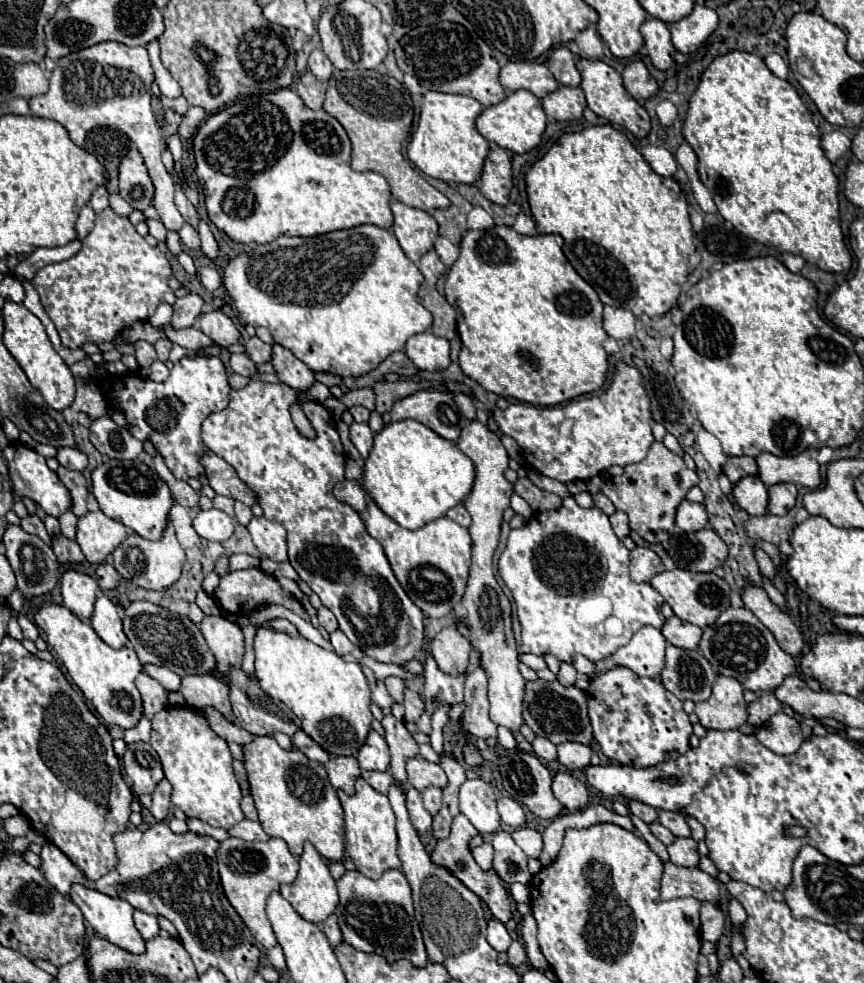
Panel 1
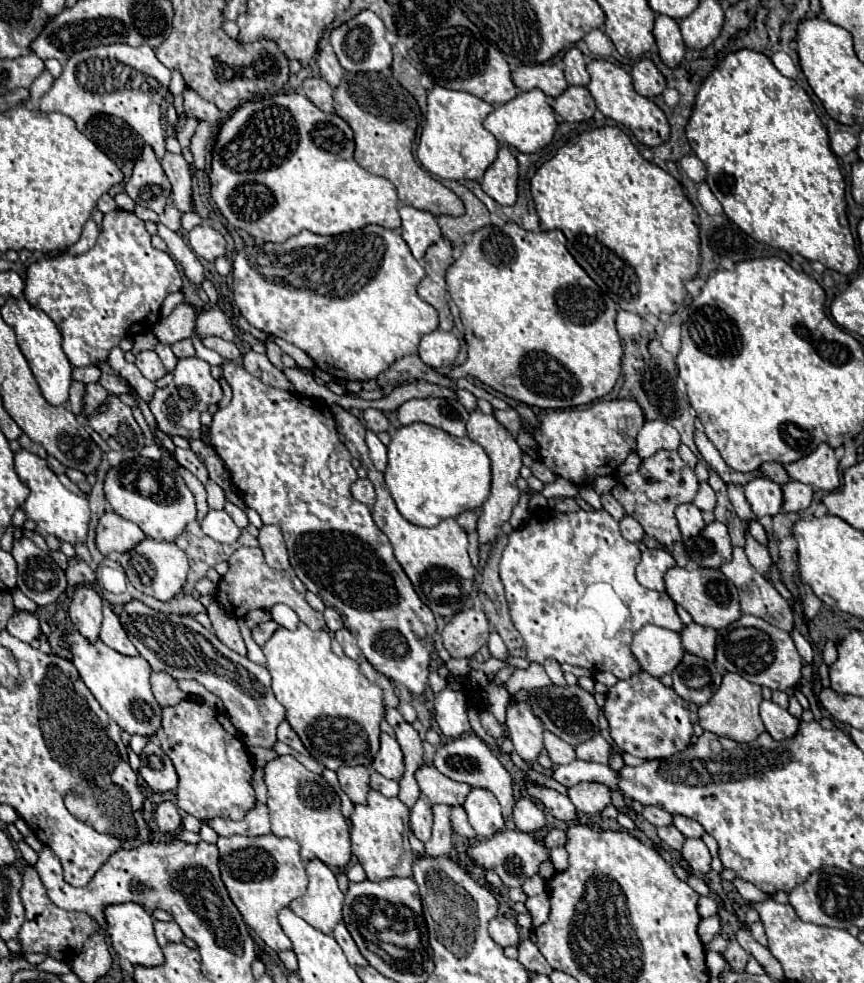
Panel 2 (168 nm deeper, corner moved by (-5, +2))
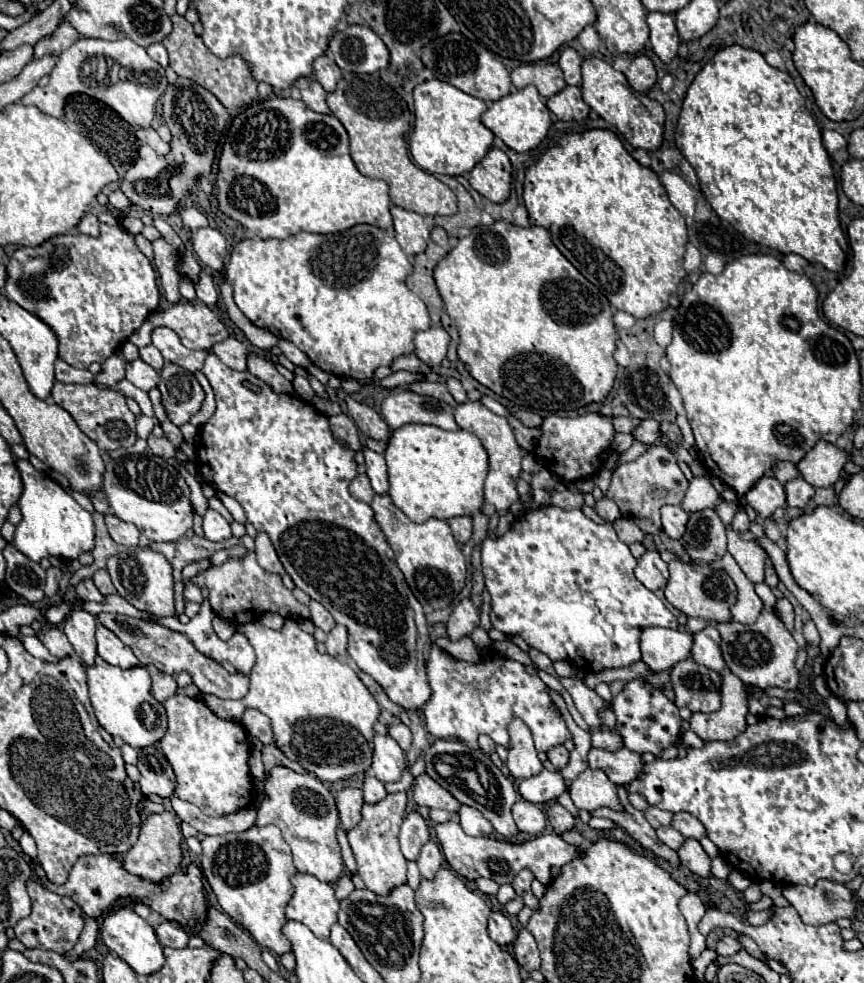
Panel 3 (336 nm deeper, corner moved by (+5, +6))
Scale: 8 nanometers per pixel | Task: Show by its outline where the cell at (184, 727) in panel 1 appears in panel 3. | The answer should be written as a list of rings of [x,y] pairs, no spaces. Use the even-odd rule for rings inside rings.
[[[175,694],[165,702],[169,728],[159,748],[177,776],[175,796],[201,808],[207,816],[225,816],[251,806],[253,778],[249,774],[249,736],[239,722],[217,718],[201,700]]]

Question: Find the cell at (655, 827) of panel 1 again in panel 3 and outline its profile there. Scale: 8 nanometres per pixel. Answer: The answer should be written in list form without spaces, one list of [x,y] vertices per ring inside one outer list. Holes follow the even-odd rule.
[[[661,826],[661,828],[657,828],[657,836],[659,836],[659,840],[663,844],[667,844],[673,850],[679,850],[681,844],[685,842],[685,838],[673,826]]]

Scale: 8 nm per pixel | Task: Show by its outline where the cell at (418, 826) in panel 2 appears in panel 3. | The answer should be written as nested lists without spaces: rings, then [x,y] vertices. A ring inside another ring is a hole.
[[[409,812],[401,824],[399,830],[399,842],[401,842],[401,852],[405,860],[417,860],[423,844],[429,842],[429,832],[423,816],[419,812]]]

